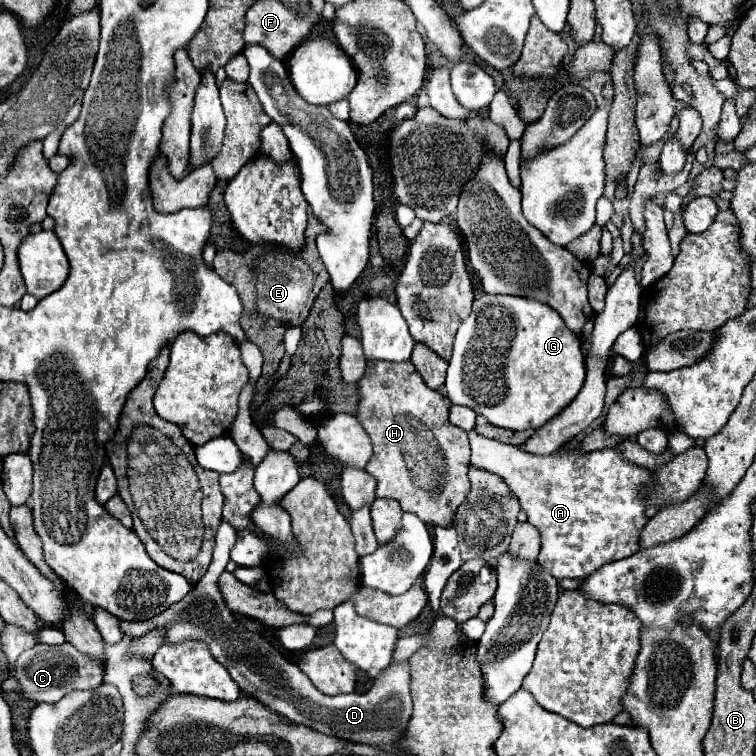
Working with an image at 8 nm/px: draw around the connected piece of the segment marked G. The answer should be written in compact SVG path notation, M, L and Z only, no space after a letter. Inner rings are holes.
M482 294L474 300L472 312L460 324L454 340L454 352L446 374L446 396L452 404L468 406L484 416L490 424L506 430L538 430L560 410L564 410L580 392L586 366L580 340L570 332L556 310L550 306L520 298L520 296L488 296Z

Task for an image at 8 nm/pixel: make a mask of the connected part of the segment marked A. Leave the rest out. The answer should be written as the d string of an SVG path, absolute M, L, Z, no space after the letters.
M476 430L470 434L470 446L472 446L472 466L486 470L490 474L500 476L510 492L518 498L520 508L526 512L528 524L538 528L542 548L538 554L538 564L548 570L556 580L560 578L586 578L594 570L598 570L604 564L628 558L638 552L638 540L640 530L646 526L648 518L644 516L644 502L636 498L636 486L648 478L648 470L628 464L622 460L620 450L616 448L604 448L588 454L580 454L576 450L578 442L572 440L566 444L566 448L558 450L552 456L534 456L524 454L518 446L502 444L496 440L488 440Z

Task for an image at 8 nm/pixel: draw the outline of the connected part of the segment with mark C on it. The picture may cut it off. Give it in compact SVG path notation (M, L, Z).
M68 642L62 646L36 644L18 656L14 670L18 674L22 694L34 702L58 702L72 690L94 690L104 678L104 666L92 662L92 658L84 658L84 654L80 654Z

